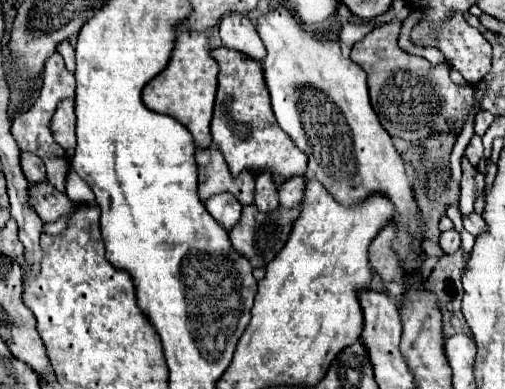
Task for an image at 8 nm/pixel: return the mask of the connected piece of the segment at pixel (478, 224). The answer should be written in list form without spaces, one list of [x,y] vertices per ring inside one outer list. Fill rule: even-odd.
[[[472,212],[470,216],[466,216],[464,218],[464,228],[472,234],[472,236],[478,236],[478,234],[482,234],[482,232],[486,232],[486,222],[484,222],[484,218],[482,216],[478,216],[476,212]]]

